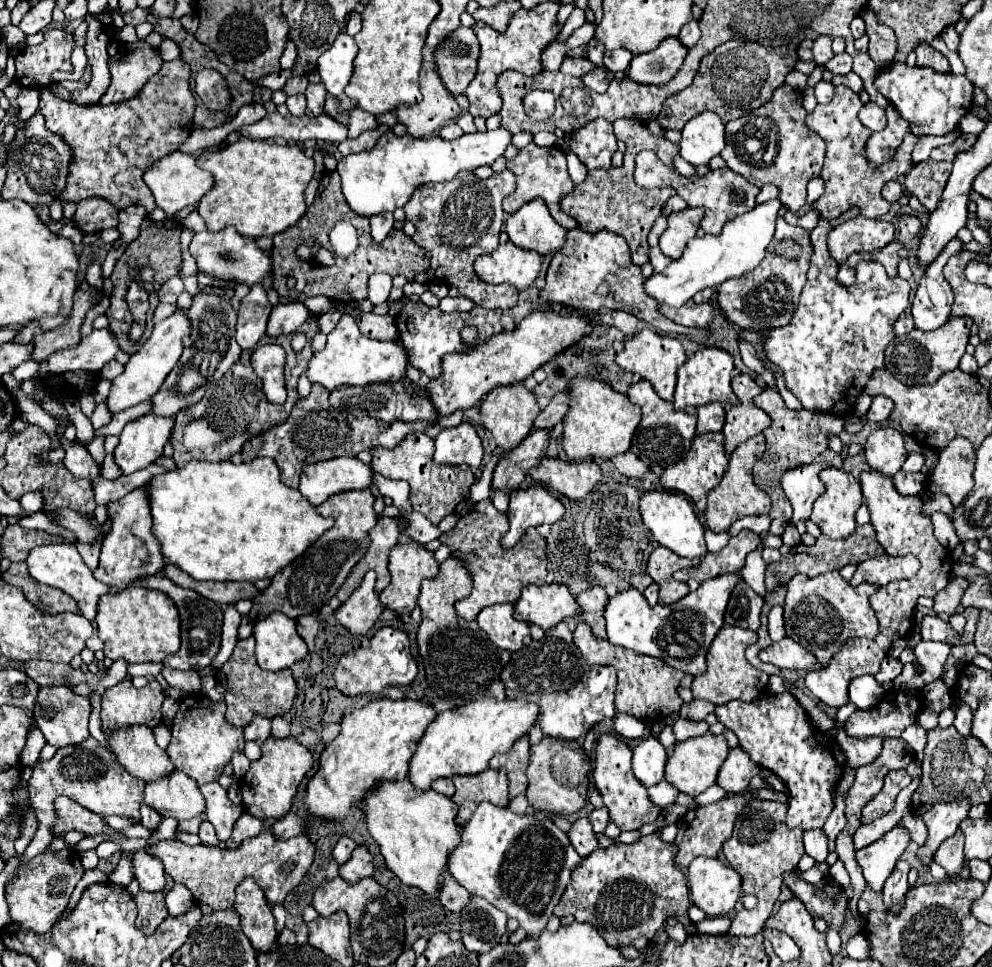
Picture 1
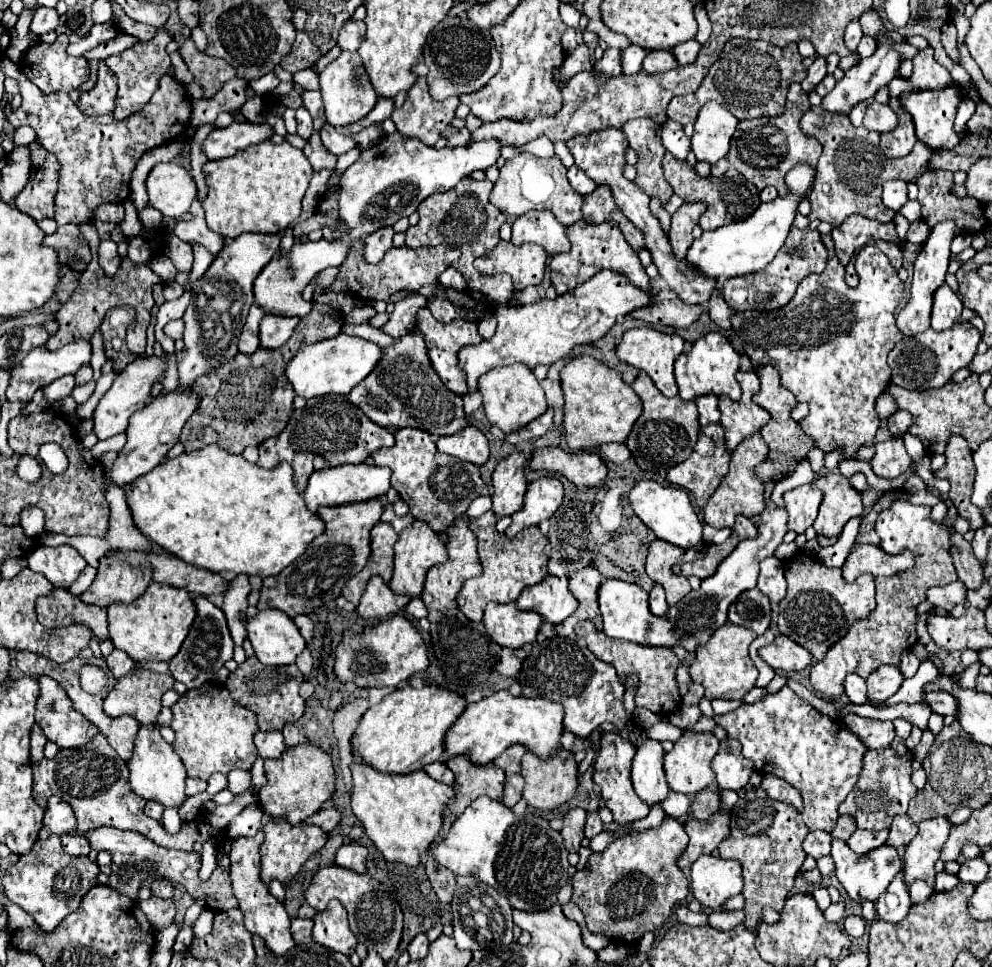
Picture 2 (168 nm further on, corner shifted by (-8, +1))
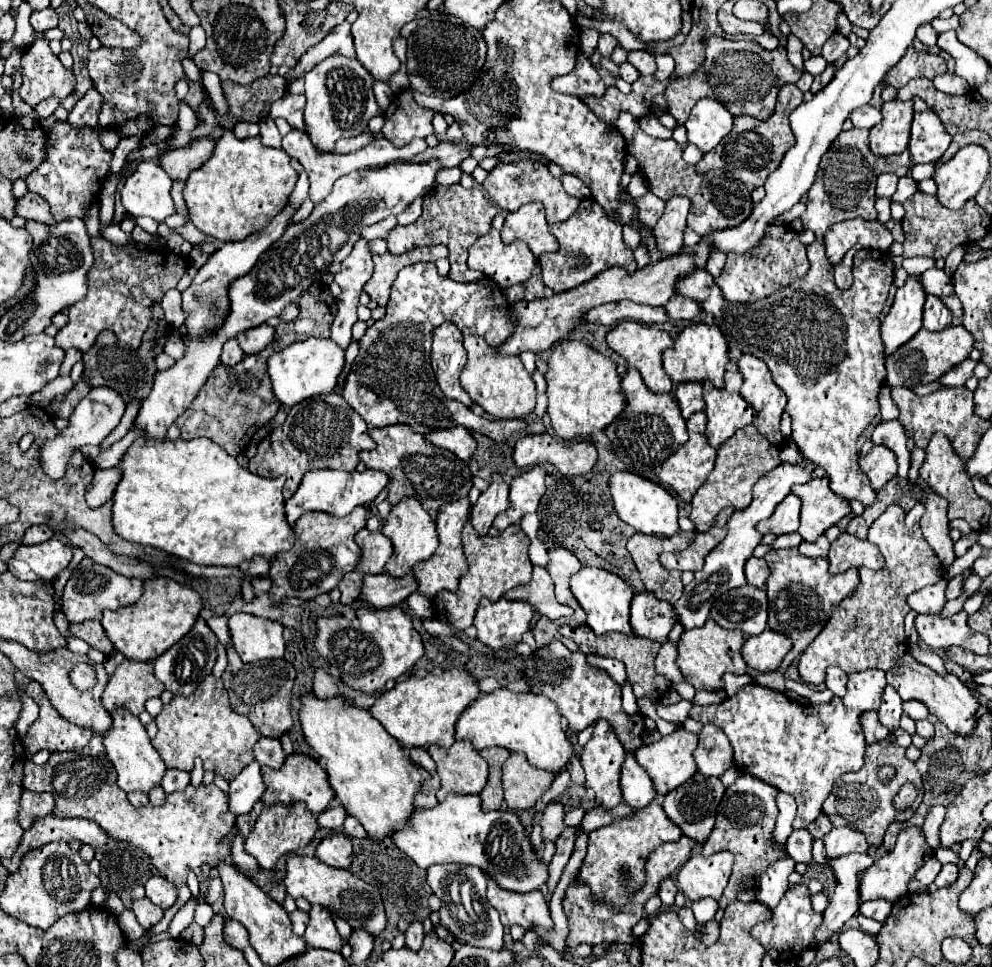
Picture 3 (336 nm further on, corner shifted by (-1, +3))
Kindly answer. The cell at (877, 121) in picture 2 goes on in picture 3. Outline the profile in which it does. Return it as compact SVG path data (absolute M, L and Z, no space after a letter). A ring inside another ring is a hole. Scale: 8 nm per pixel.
M867 104L867 106L861 106L855 112L851 112L849 120L853 122L853 128L867 128L869 130L875 124L881 122L881 112L877 108L873 108L873 106Z

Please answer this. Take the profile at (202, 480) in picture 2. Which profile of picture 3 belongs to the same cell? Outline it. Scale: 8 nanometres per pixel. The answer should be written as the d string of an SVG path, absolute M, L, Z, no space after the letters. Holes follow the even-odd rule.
M137 438L123 454L117 468L121 470L121 480L113 494L111 520L115 534L123 540L161 548L167 554L201 566L239 566L257 554L273 558L277 552L285 552L295 544L293 528L287 524L283 510L285 478L267 480L251 474L211 440Z

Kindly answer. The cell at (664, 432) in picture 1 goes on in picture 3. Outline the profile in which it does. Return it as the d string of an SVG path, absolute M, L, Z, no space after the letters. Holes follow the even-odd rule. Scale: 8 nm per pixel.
M629 368L623 376L621 390L625 394L627 406L621 416L605 428L605 434L611 440L611 448L629 472L643 476L651 470L659 474L661 462L667 460L667 456L671 456L681 444L687 442L687 428L679 412L679 404L673 394L655 394L647 390L641 374L635 368Z

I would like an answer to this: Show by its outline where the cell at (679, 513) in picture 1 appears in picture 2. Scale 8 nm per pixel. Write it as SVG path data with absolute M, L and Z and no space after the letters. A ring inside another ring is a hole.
M640 480L636 482L636 486L632 488L630 492L630 502L632 502L632 508L636 512L636 516L646 524L650 526L650 530L664 542L670 542L678 548L694 548L696 544L702 542L702 530L704 530L704 524L698 520L694 508L692 508L692 502L690 502L690 496L686 494L686 490L682 488L674 488L674 486L662 486L658 482L652 482L652 480Z

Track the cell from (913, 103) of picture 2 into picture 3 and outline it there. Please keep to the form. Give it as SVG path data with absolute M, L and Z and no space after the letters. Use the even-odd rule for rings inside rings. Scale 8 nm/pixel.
M915 100L915 120L911 128L909 152L913 164L935 164L951 144L951 136L933 110L923 100Z

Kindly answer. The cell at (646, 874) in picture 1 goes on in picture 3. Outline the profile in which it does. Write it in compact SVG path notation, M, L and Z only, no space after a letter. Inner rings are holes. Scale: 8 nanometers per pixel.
M651 802L647 808L589 834L587 856L579 870L579 878L591 886L595 896L601 896L607 904L621 908L631 898L631 892L639 890L645 882L645 858L663 842L673 842L679 838L679 826L667 818L661 804Z

